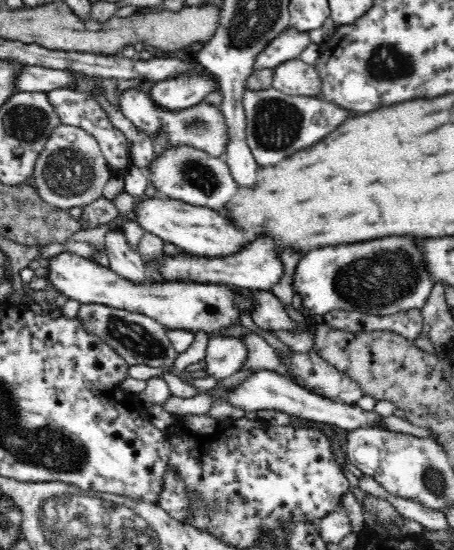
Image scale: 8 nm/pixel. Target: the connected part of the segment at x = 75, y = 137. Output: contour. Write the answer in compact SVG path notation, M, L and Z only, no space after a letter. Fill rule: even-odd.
M60 124L47 138L35 162L30 182L48 205L68 211L94 202L102 194L111 173L108 159L93 134L77 126Z

